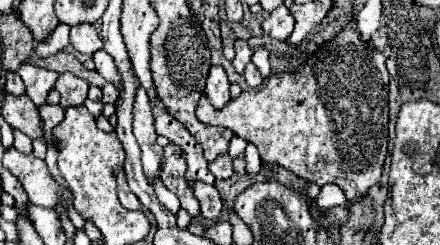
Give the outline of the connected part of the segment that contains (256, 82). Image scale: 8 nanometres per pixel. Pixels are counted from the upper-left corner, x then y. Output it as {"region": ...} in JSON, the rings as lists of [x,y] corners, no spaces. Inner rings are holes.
{"region":[[[248,64],[248,66],[246,66],[246,70],[244,70],[244,78],[246,78],[246,84],[248,84],[250,88],[258,88],[258,86],[264,82],[264,78],[260,76],[260,72],[256,70],[254,64]]]}

